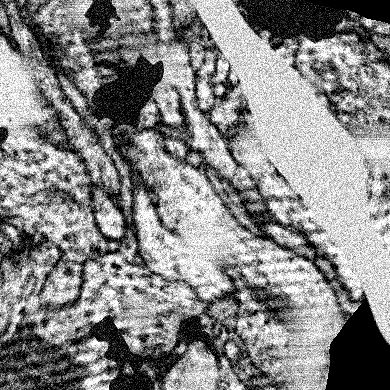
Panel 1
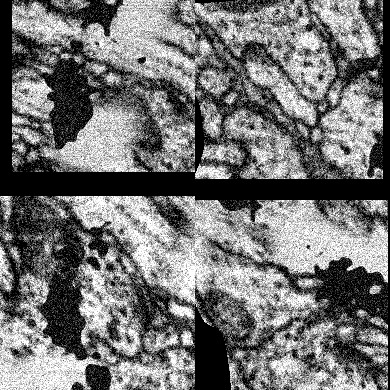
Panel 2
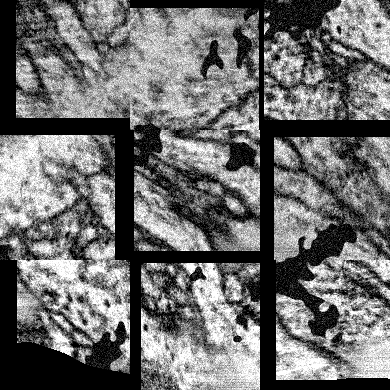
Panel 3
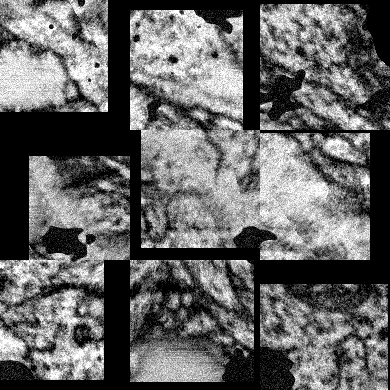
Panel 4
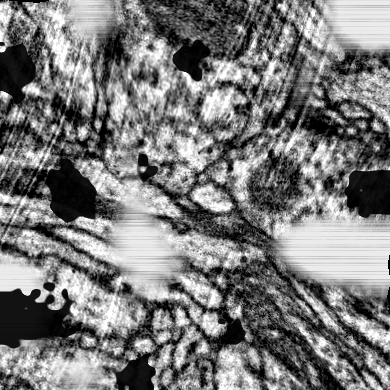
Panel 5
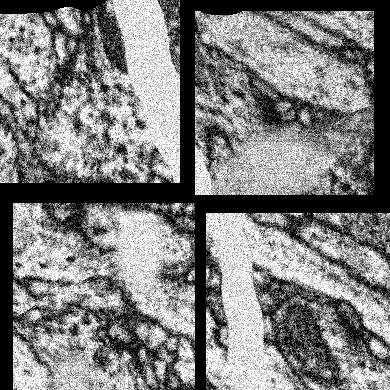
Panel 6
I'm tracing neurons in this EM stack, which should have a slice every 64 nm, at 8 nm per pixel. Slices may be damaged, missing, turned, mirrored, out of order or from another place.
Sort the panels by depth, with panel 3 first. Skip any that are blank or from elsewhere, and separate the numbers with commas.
3, 2, 6, 4, 1, 5

